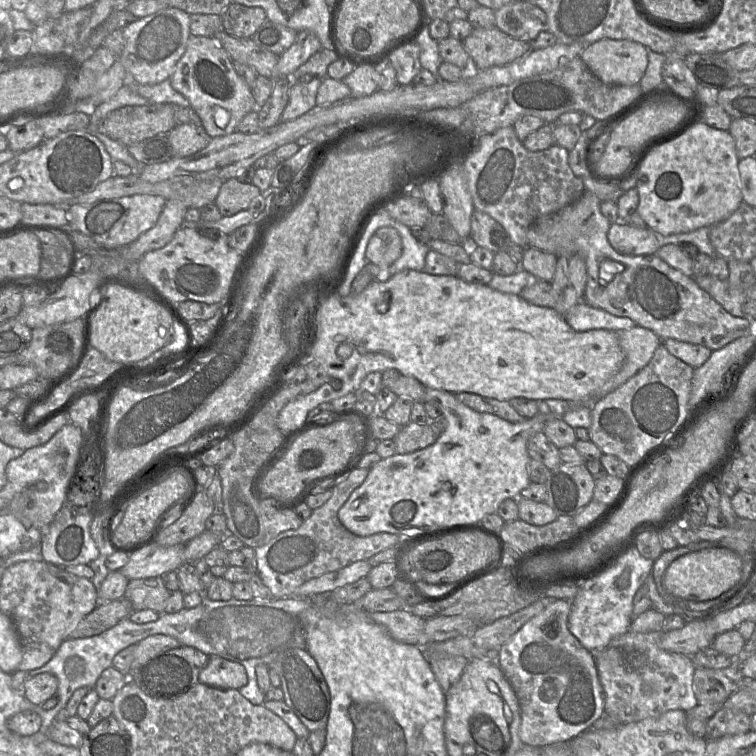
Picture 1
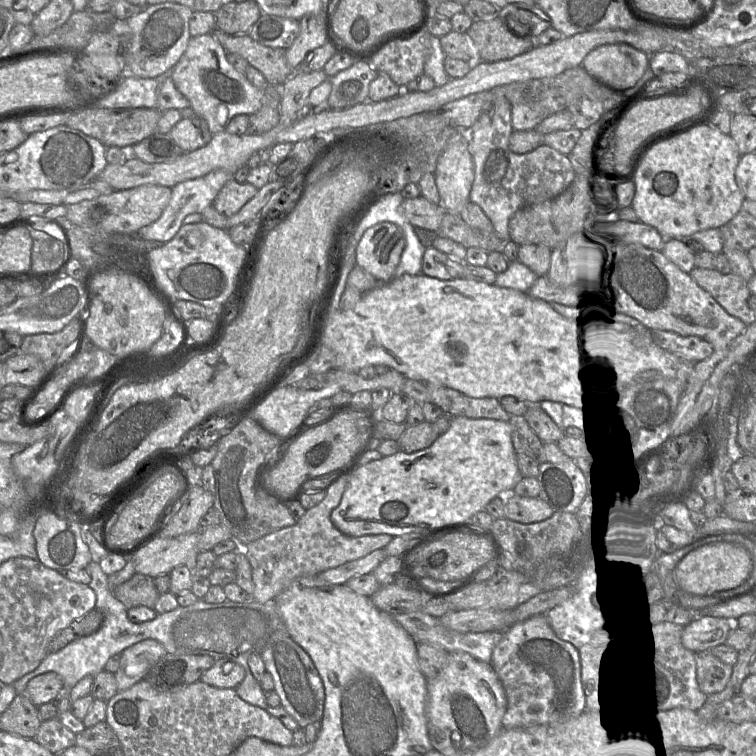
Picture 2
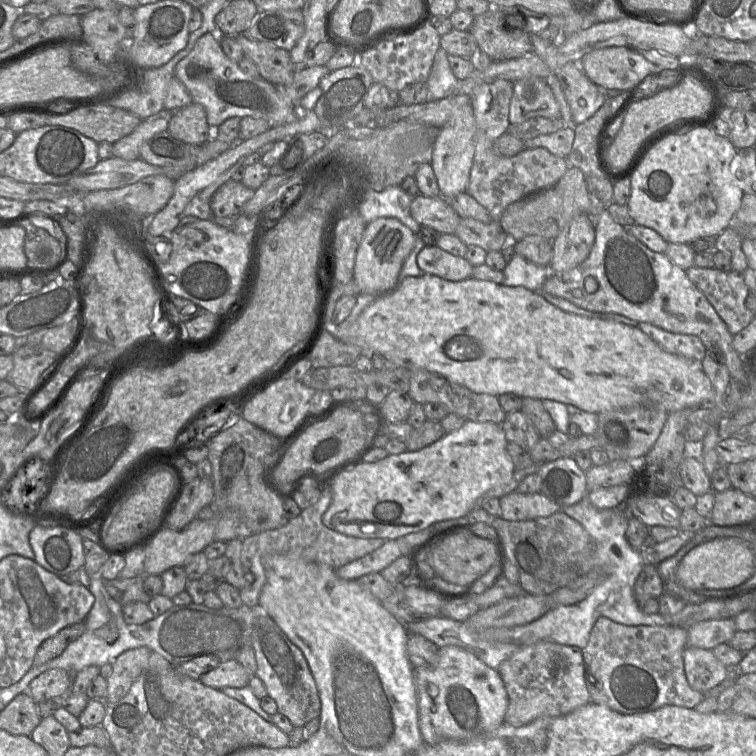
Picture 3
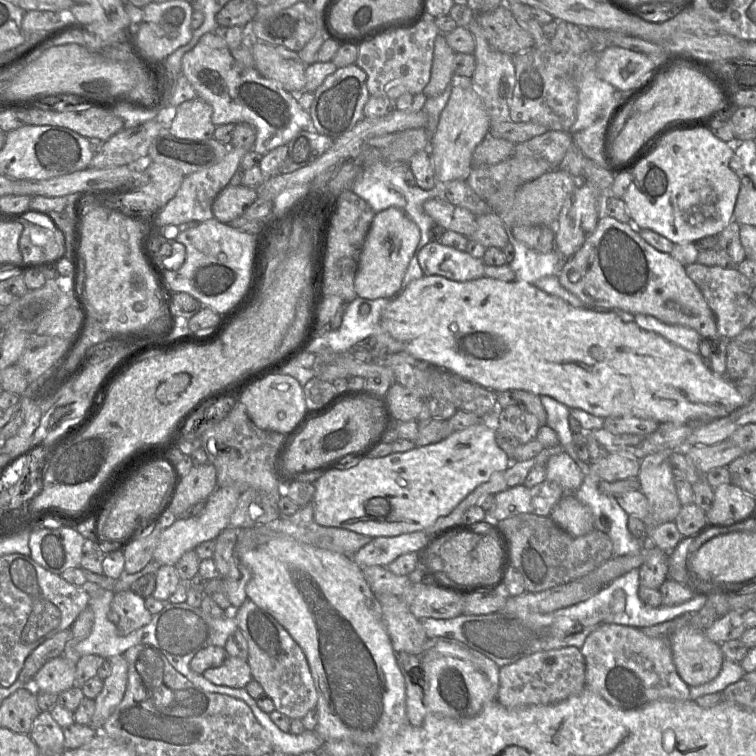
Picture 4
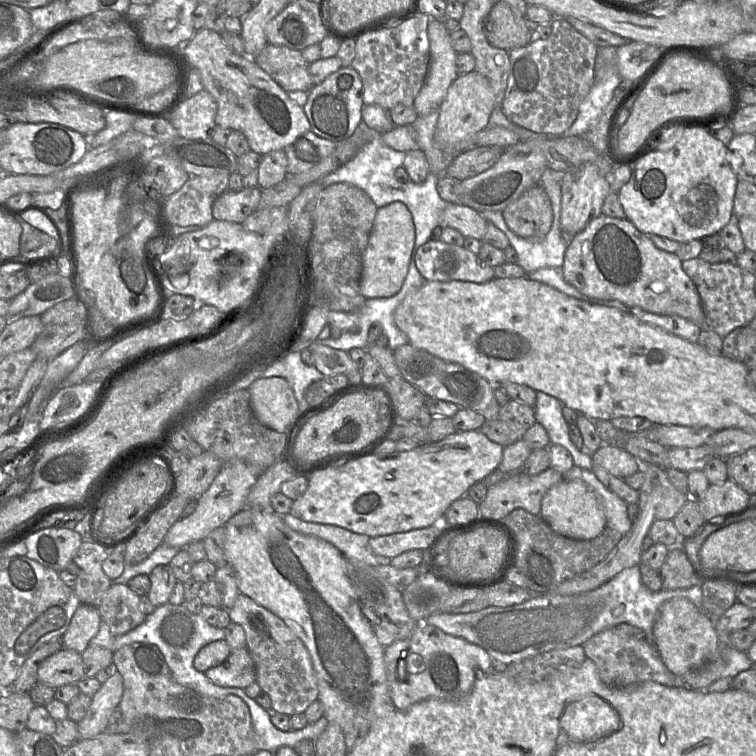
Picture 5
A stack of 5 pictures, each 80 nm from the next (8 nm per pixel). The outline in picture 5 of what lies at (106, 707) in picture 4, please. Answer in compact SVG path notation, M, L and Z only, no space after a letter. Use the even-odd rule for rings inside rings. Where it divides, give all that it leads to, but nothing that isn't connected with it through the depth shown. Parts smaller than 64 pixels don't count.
M115 671L91 697L85 717L77 723L79 740L90 739L105 732L124 691L123 678Z

